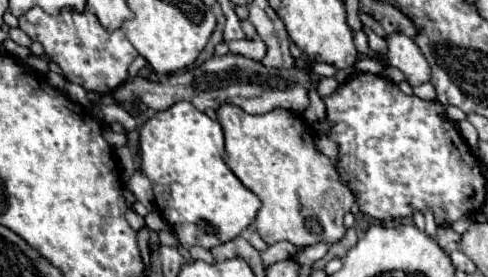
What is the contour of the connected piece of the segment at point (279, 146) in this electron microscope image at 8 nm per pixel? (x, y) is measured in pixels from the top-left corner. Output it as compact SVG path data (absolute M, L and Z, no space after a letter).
M221 105L217 117L225 133L227 167L261 199L255 229L265 243L289 241L303 249L319 241L337 241L325 237L325 231L337 225L341 225L341 237L345 235L343 215L355 201L353 193L337 181L331 159L317 153L311 133L297 115L287 109L249 115L235 105Z

